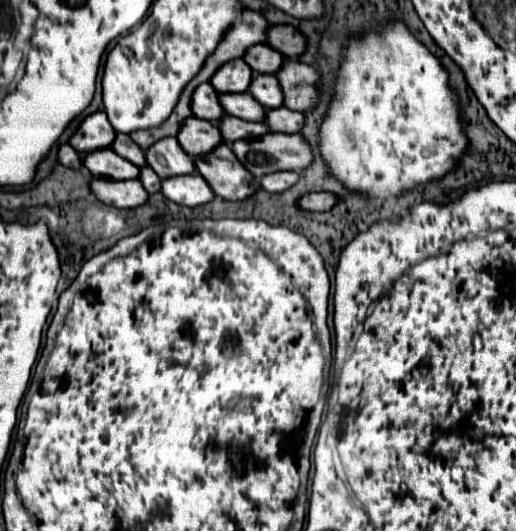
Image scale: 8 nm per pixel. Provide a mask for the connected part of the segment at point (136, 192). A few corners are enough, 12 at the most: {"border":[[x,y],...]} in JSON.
{"border":[[94,179],[92,193],[116,209],[134,209],[148,201],[138,179]]}

